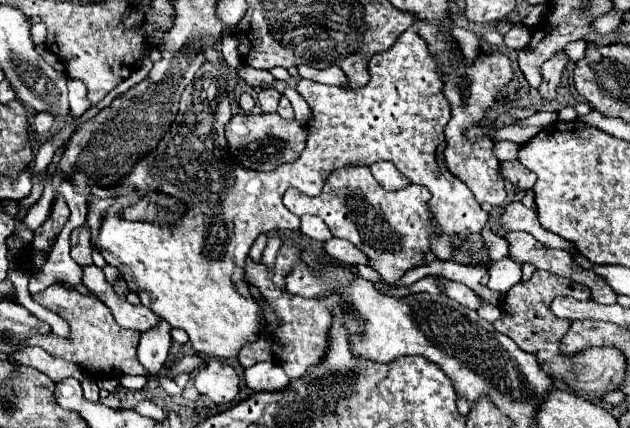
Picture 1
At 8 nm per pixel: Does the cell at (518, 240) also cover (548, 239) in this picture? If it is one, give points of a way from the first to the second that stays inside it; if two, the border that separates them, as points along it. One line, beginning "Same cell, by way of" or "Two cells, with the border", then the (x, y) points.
Two cells, with the border (508, 232), (529, 232), (537, 241), (543, 243), (545, 247), (563, 250), (572, 256)

